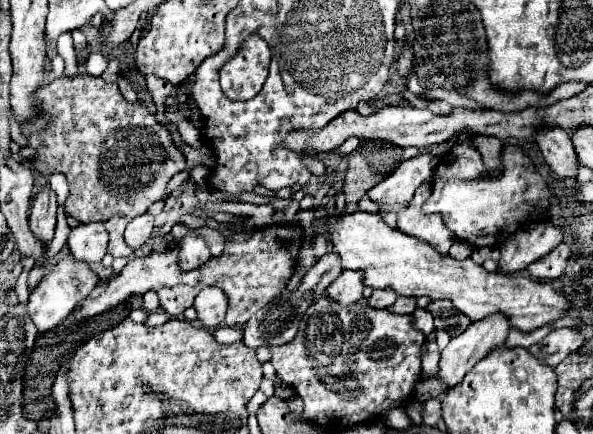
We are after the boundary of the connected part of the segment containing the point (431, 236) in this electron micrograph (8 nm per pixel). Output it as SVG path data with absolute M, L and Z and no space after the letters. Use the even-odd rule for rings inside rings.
M424 182L416 190L412 204L398 212L398 230L408 236L428 242L432 248L436 248L436 252L446 256L456 236L442 224L440 214L422 212L422 204L428 200L428 196L430 196L430 184Z

